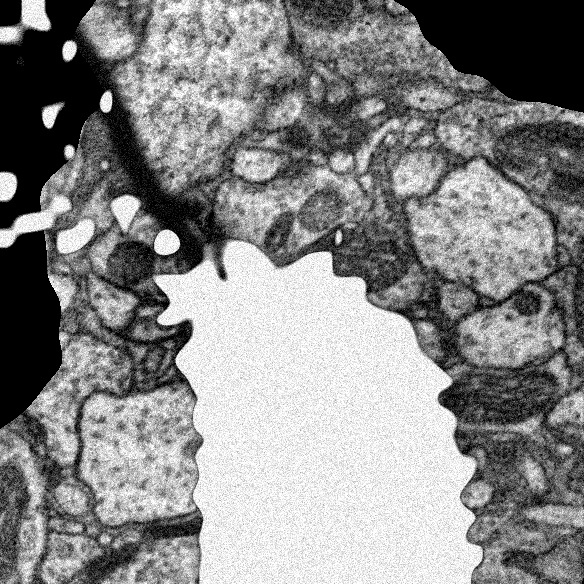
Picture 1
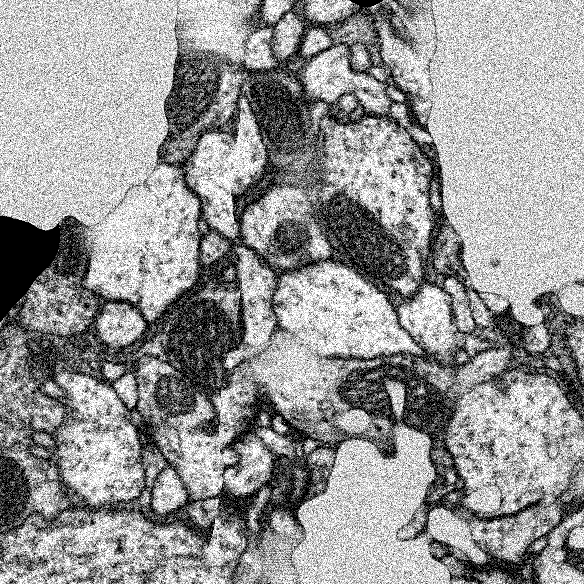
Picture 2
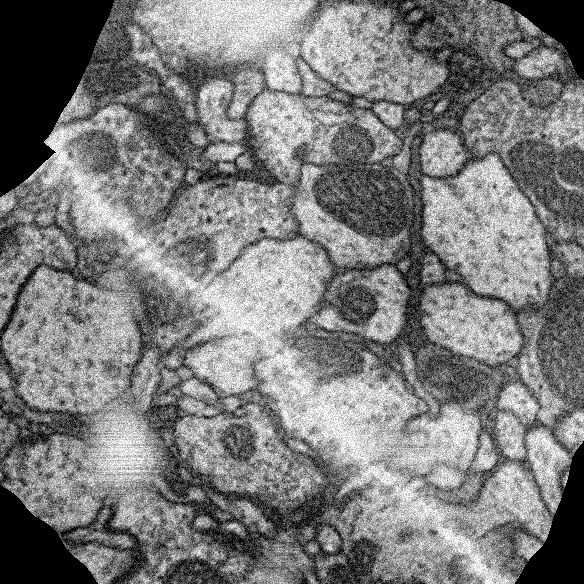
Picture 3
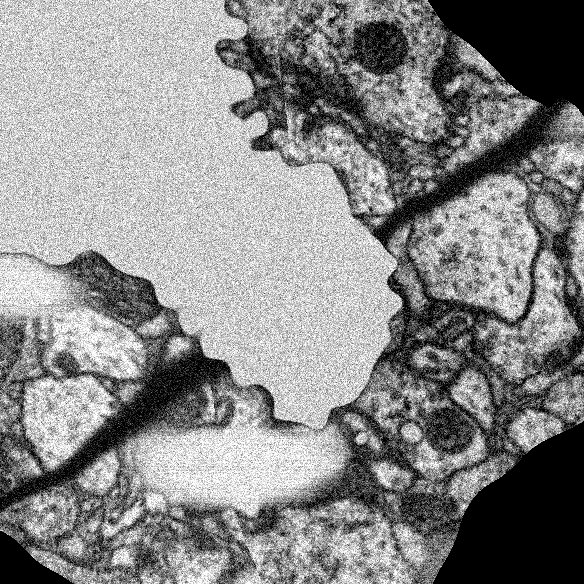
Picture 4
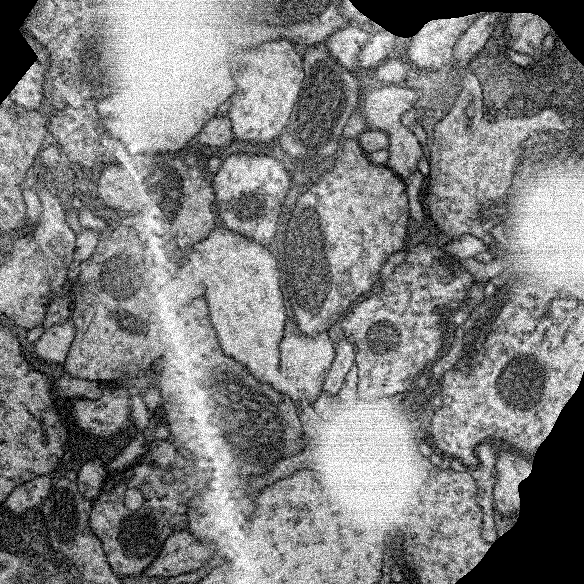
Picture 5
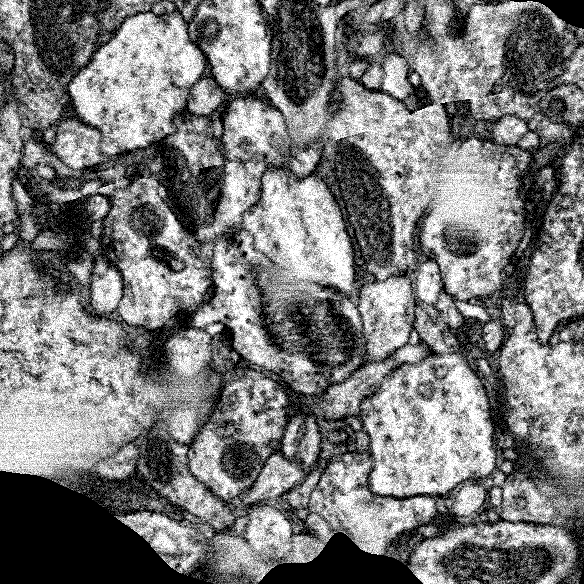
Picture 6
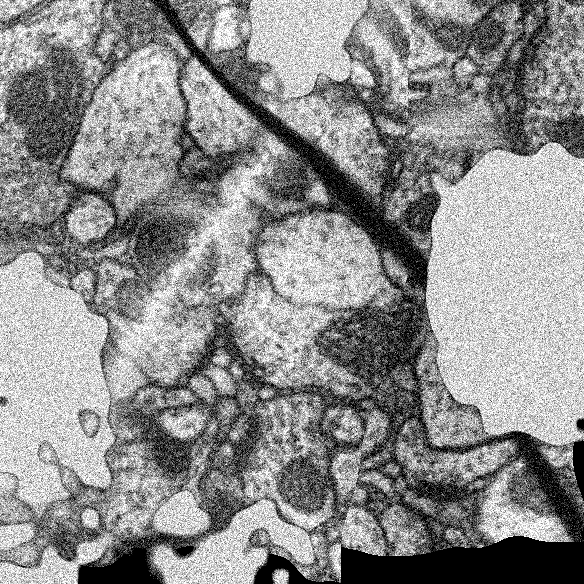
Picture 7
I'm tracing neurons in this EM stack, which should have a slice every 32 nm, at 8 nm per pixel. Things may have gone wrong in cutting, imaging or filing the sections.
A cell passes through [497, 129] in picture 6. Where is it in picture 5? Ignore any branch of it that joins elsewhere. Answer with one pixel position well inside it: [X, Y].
[468, 247]

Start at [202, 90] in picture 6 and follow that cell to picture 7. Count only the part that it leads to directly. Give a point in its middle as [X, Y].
[195, 163]

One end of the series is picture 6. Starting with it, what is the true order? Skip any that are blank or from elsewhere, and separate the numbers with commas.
6, 1, 4, 5, 2, 3, 7

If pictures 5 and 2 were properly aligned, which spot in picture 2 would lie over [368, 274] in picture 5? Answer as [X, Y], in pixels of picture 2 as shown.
[423, 213]

